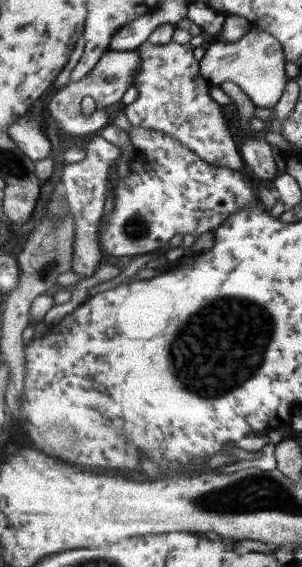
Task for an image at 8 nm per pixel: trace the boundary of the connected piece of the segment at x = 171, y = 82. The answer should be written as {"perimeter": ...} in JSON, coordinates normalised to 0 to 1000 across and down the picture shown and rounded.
{"perimeter":[[[477,74],[454,90],[467,108],[450,131],[440,131],[437,150],[457,157],[457,171],[411,190],[411,201],[430,219],[550,235],[699,291],[818,305],[831,312],[838,330],[858,332],[871,363],[894,372],[921,356],[921,344],[894,328],[887,332],[861,328],[861,319],[815,298],[788,257],[748,219],[755,194],[695,171],[689,159],[699,148],[666,136],[659,106],[639,97],[632,78],[563,74],[543,81],[517,81],[497,74]]]}

